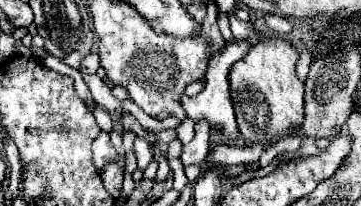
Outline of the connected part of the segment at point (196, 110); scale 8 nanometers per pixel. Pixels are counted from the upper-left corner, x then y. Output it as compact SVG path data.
M232 39L232 41L226 41L226 45L218 51L212 51L210 55L210 61L208 61L208 71L206 71L206 89L194 97L188 97L184 95L182 97L182 105L184 105L184 111L186 115L198 123L198 121L206 121L210 127L218 127L220 135L226 139L226 141L236 141L236 137L240 135L238 133L238 123L236 123L236 117L234 117L234 107L232 107L232 97L230 97L230 71L232 71L232 65L240 59L244 59L250 51L252 43L250 39Z

